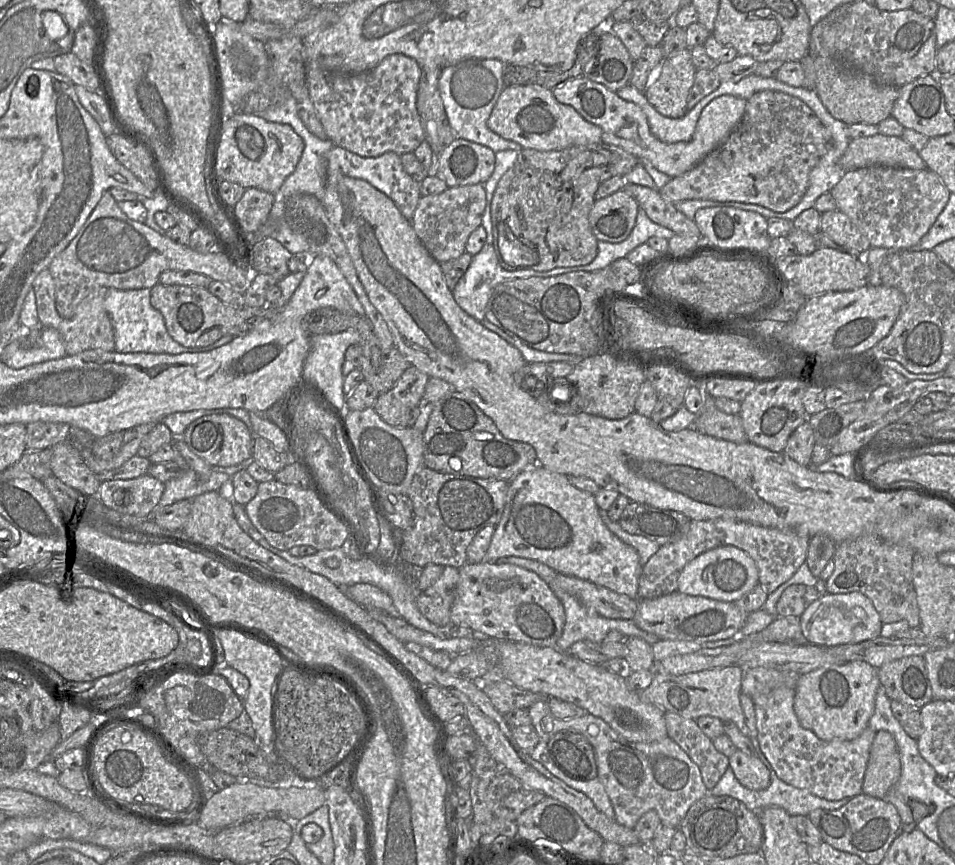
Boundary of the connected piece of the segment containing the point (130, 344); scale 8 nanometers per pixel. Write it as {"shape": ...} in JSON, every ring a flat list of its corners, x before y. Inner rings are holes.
{"shape":[[110,288,104,297,104,307,111,319,115,351,122,353,154,353,154,354,181,354,203,352,220,347,233,337,225,335,213,344,205,347,185,347,177,343,168,333,162,314,155,309,150,302,150,289,141,288,135,290,118,290]]}

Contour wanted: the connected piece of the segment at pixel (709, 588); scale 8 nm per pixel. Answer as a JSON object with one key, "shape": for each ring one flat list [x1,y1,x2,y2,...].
{"shape":[[718,546,689,561,678,578,678,592,735,602,759,584,755,561,736,546]]}

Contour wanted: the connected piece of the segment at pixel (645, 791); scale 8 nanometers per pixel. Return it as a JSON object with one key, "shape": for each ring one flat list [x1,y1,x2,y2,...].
{"shape":[[546,700,534,703,527,711,543,741,548,742,552,735,563,730,581,733,588,739,595,752,598,778,614,808,615,821,626,828,634,829,643,814,654,810,661,823,679,829,691,805,709,791,698,766,669,736,649,743,630,742,603,719,588,713,569,720,555,718]]}

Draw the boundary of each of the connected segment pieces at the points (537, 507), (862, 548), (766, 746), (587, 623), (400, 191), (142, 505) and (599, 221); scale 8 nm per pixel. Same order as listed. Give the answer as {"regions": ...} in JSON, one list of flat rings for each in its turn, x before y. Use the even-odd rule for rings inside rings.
{"regions":[[[533,465,509,481,502,516,482,561,494,563,509,556,533,559,563,575,636,599,643,567,639,554,607,528,603,513,594,495,574,487,566,475]],[[874,536,844,540,835,545,834,570,826,580,827,591,836,594,860,592,871,600,882,624,905,620,910,628,918,628,920,616,912,578,913,554,910,548]],[[785,687,777,688,767,697,758,696,753,705,758,732,757,741,760,750,782,781,794,787,807,790,820,798,833,801,852,798,862,793,870,748,876,736,876,733,870,727,867,727,853,740,823,741,812,731,801,726,794,710,793,691]],[[553,590,553,593,565,610,563,633,556,644,556,649,563,653,568,653,570,646,577,641,601,643,611,630,617,630,627,638,642,638,651,647,659,639,653,634,647,634,633,621,622,622,620,619,599,615,564,590]],[[334,145,327,154,327,175,330,174,342,174,369,182,388,196,408,221,412,221,420,199,421,184,404,170,401,156,397,153,386,152,378,157,362,157]],[[145,474,128,480,101,481,98,499,109,509,136,518,150,518,165,484]],[[621,189,605,198,597,199,589,214,589,224,598,240,619,243,635,226,640,206]]]}

